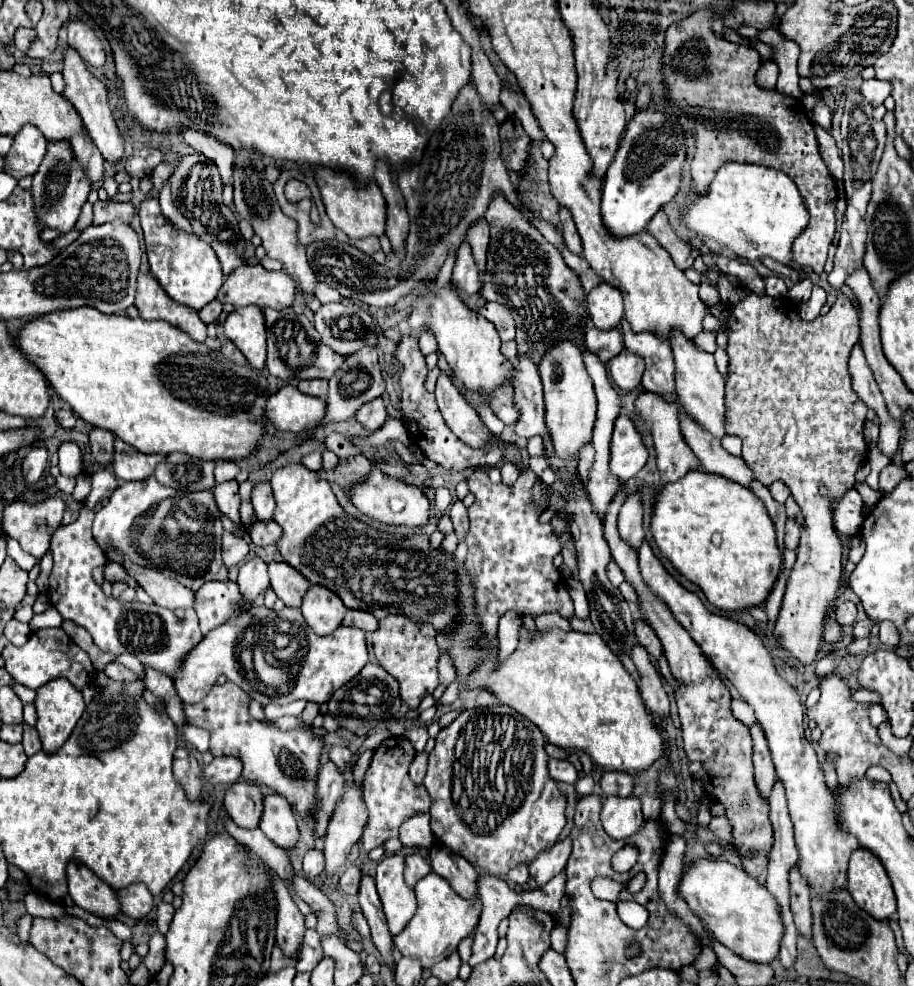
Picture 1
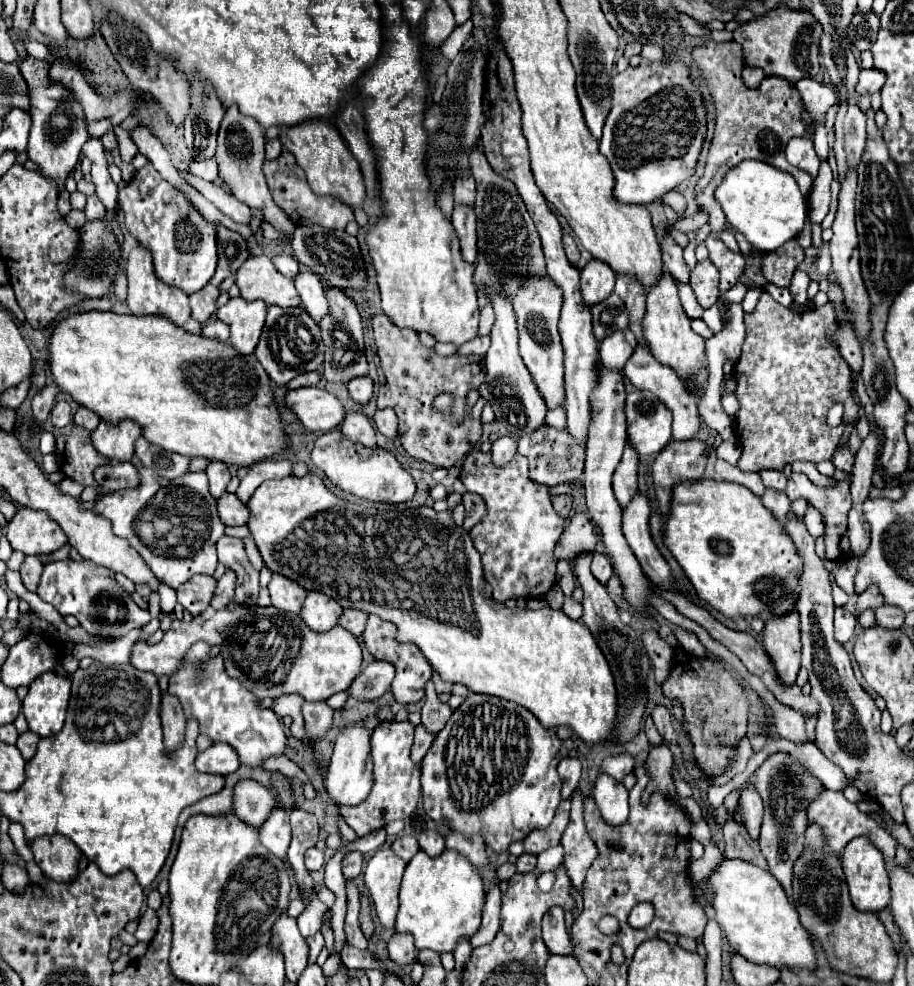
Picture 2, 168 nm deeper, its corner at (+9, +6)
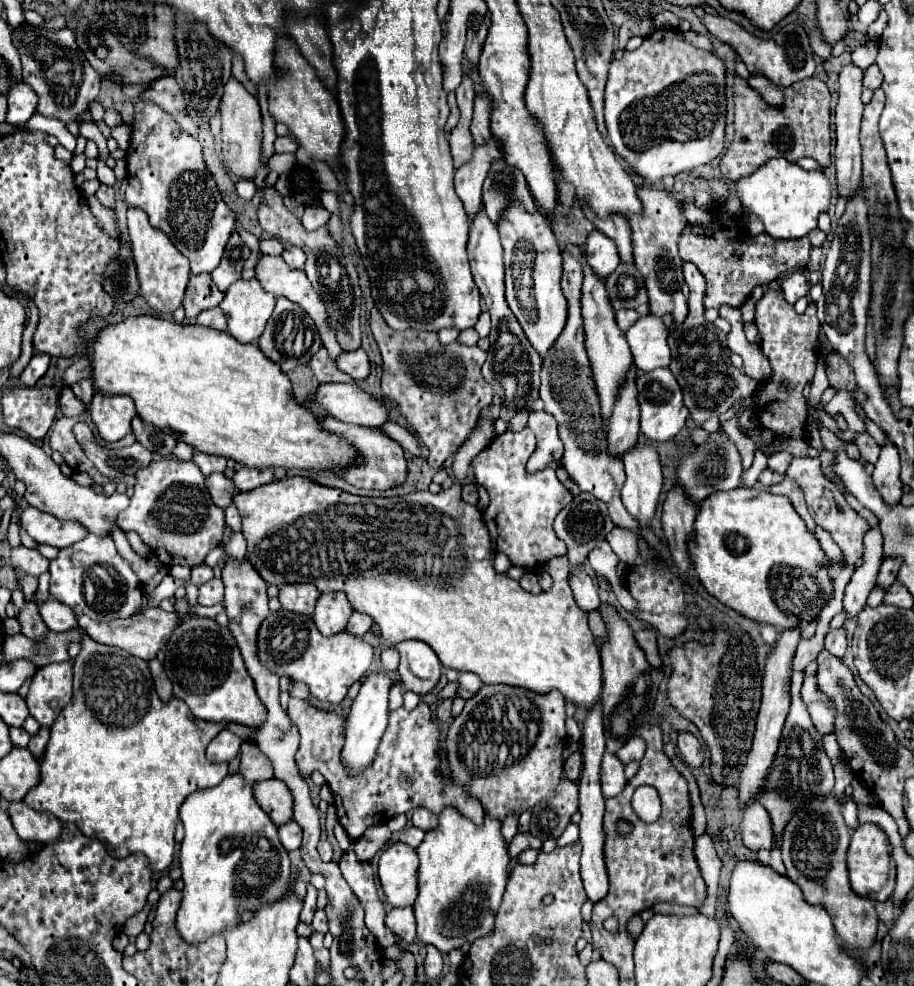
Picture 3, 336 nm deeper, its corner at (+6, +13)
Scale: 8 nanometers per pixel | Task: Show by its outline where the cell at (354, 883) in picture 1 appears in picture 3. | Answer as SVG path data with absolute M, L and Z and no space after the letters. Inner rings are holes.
M384 823L372 825L358 841L354 841L354 851L362 861L370 861L384 847L384 843L390 841L390 837L392 833Z

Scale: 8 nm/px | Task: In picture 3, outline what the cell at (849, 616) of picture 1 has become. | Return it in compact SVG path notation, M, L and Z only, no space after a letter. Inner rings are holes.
M844 627L828 631L828 635L824 639L824 649L828 653L836 655L838 659L844 657L844 653L846 653L846 631L844 631Z

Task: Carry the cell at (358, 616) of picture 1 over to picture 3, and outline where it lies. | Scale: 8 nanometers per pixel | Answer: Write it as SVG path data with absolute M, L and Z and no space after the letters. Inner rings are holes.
M354 611L352 617L350 617L350 621L348 621L346 631L352 633L352 635L356 635L356 637L364 637L370 631L370 627L372 627L372 619L368 615L364 615L364 613Z

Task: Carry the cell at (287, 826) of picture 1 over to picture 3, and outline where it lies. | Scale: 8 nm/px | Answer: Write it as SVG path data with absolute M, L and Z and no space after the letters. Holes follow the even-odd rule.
M288 821L284 823L284 827L278 827L278 835L280 835L280 841L284 845L286 851L296 851L300 849L300 825L296 825L294 821Z

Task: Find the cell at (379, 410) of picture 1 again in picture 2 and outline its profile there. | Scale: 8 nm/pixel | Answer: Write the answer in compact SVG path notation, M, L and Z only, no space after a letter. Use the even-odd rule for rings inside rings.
M365 376L365 378L353 378L347 384L347 390L349 390L349 396L353 398L355 404L365 406L371 400L371 396L373 396L373 380L369 376Z

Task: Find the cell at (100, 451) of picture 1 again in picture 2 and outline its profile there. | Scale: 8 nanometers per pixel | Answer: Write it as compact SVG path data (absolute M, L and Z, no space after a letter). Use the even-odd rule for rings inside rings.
M79 408L77 412L75 412L75 424L77 426L81 426L81 428L85 428L89 434L97 428L97 424L99 424L101 420L99 420L99 416L97 414L93 414L91 410L87 410L87 408Z

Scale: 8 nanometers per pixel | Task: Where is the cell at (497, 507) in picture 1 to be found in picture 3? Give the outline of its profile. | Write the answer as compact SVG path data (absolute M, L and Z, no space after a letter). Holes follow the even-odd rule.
M528 427L522 431L508 429L504 435L498 435L496 441L492 441L492 445L488 445L472 463L476 483L490 495L490 505L482 511L482 517L490 531L492 549L506 553L518 567L536 567L546 559L566 555L566 547L556 537L552 523L558 511L572 501L572 493L556 477L560 461L554 461L536 473L526 471L526 461L534 447L536 437Z

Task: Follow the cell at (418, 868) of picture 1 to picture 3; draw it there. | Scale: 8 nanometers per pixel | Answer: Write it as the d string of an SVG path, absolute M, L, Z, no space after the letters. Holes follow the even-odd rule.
M408 825L406 829L400 831L398 839L404 841L404 843L408 843L408 845L412 845L412 847L418 847L418 843L424 839L424 831L420 831L420 829L414 827L414 825Z

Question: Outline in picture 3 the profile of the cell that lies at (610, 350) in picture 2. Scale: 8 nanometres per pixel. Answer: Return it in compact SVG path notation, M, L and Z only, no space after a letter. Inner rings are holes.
M624 309L624 311L618 311L618 313L616 313L616 321L618 321L618 327L620 327L622 331L628 331L628 327L630 327L636 319L638 319L638 315L636 315L636 311L632 311L632 309Z

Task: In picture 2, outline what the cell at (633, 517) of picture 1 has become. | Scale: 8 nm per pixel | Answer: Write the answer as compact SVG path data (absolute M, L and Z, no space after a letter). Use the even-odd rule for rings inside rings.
M627 444L613 476L613 490L621 508L629 506L629 502L637 496L637 458L637 452Z

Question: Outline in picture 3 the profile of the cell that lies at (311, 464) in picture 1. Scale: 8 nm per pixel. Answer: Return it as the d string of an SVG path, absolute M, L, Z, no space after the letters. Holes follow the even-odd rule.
M242 467L240 471L236 471L236 475L232 479L240 491L250 491L250 489L256 489L256 487L262 487L262 485L274 481L274 475L272 475L272 469Z

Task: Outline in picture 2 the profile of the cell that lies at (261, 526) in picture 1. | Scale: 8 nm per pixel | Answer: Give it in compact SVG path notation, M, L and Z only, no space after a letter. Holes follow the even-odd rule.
M223 494L217 500L217 508L225 526L245 526L249 520L247 506L235 494Z

